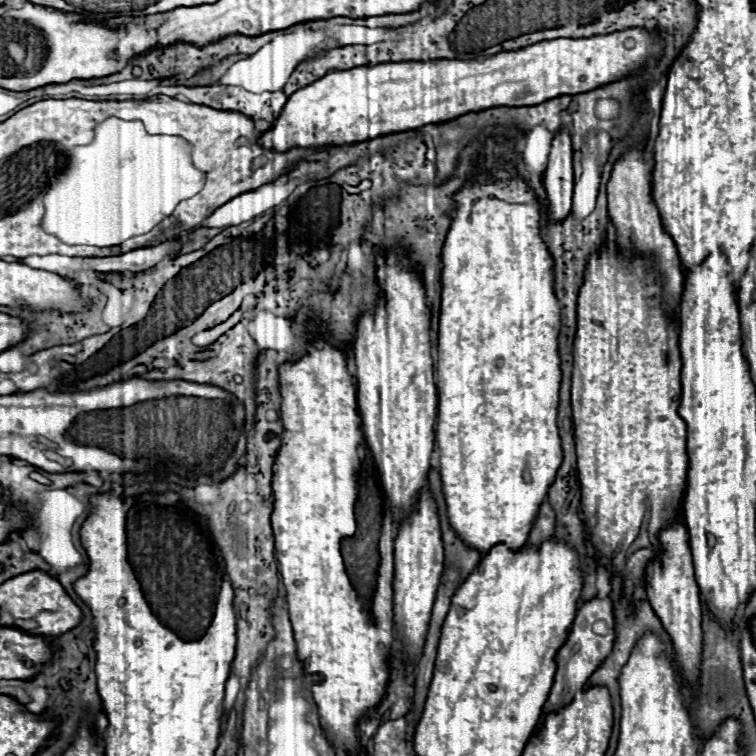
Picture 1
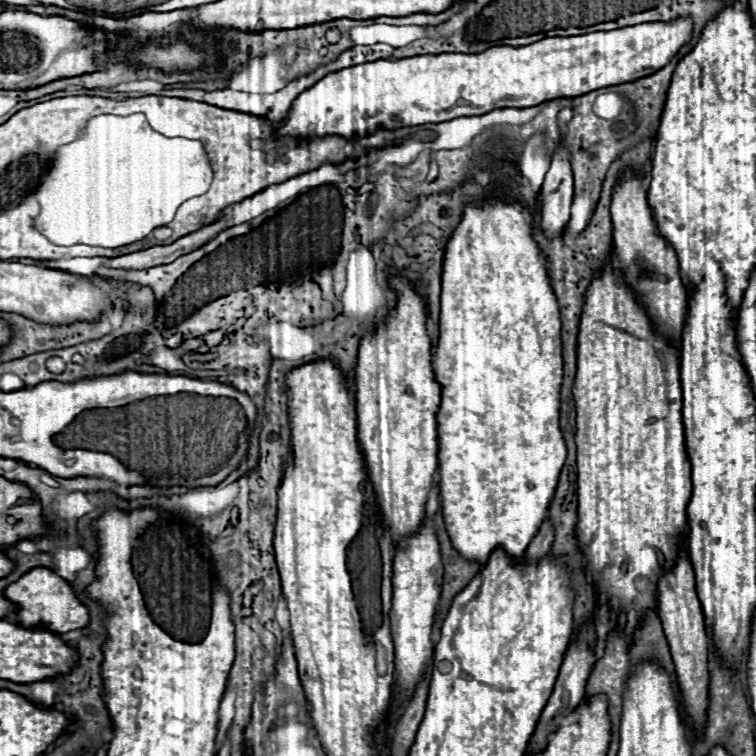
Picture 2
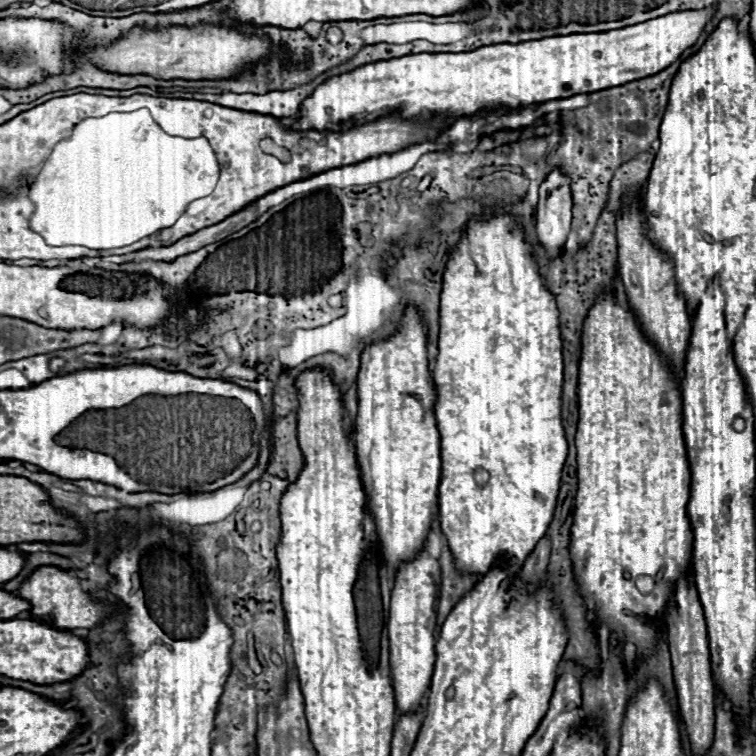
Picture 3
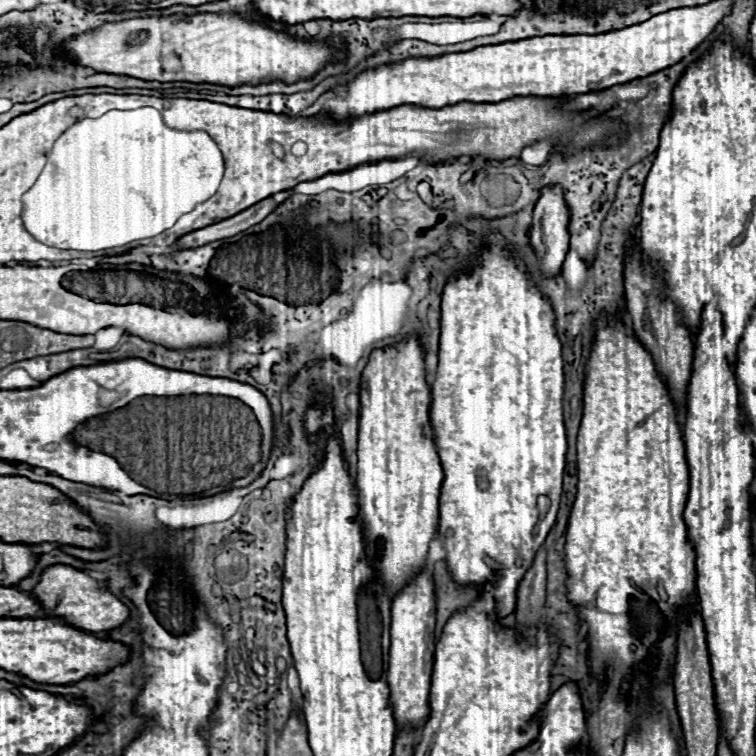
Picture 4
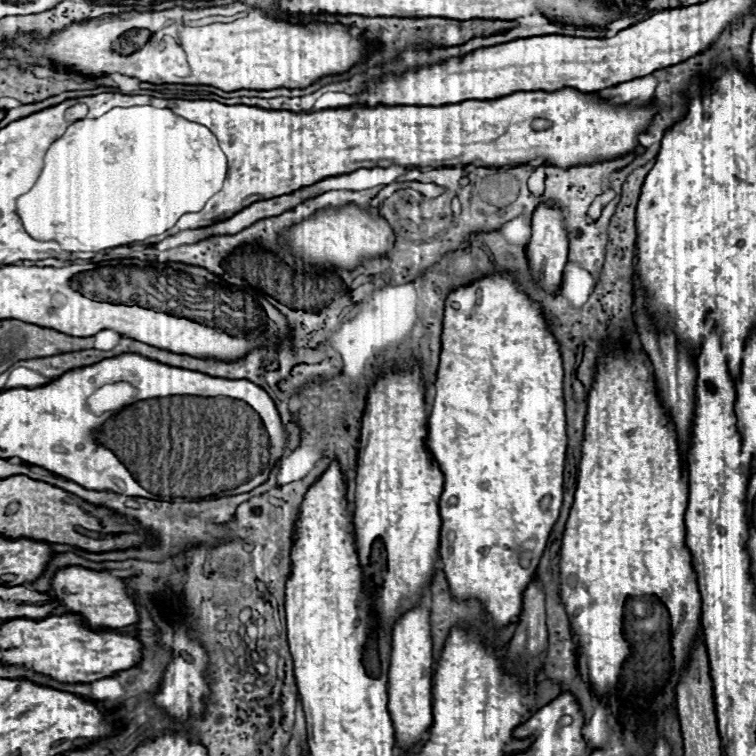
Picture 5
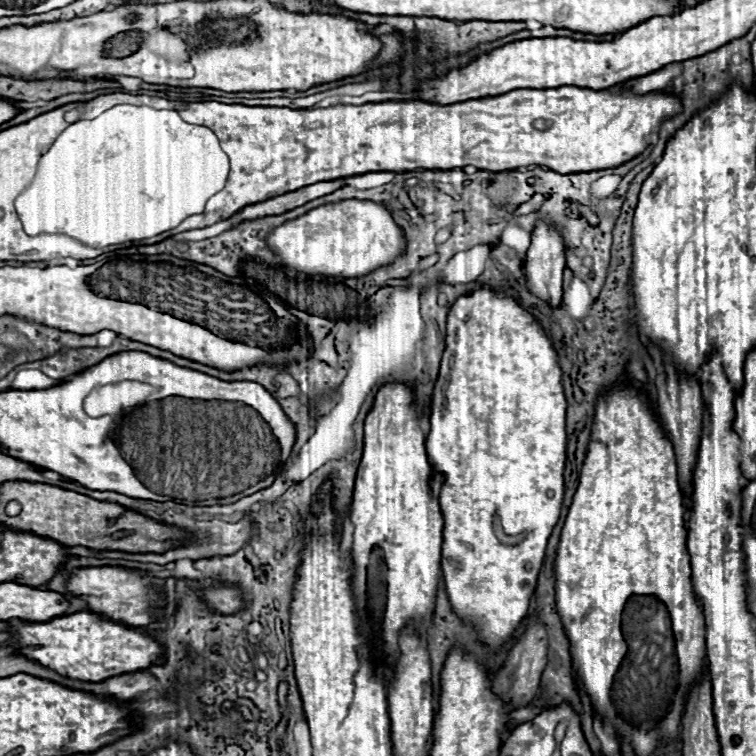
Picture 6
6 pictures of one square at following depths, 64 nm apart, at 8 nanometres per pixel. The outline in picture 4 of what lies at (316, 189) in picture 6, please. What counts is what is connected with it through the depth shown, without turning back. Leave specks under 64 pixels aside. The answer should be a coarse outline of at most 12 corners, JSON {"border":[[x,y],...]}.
{"border":[[256,202],[232,218],[180,238],[186,250],[230,238],[266,218],[282,202]]}

